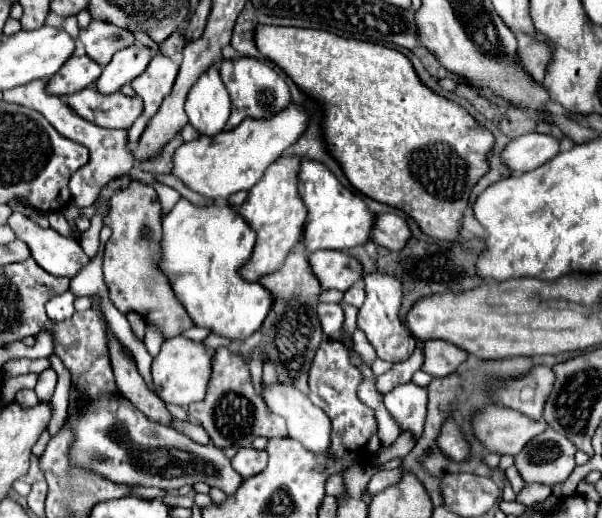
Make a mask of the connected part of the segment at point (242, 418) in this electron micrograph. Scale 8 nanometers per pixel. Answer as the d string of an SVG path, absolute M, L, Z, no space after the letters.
M226 347L216 349L212 357L212 375L208 381L206 397L198 403L188 405L188 413L208 431L212 443L220 449L228 447L250 447L252 439L258 435L264 437L286 437L286 423L282 417L268 413L264 401L252 387L250 371L244 359L236 353L230 353Z

